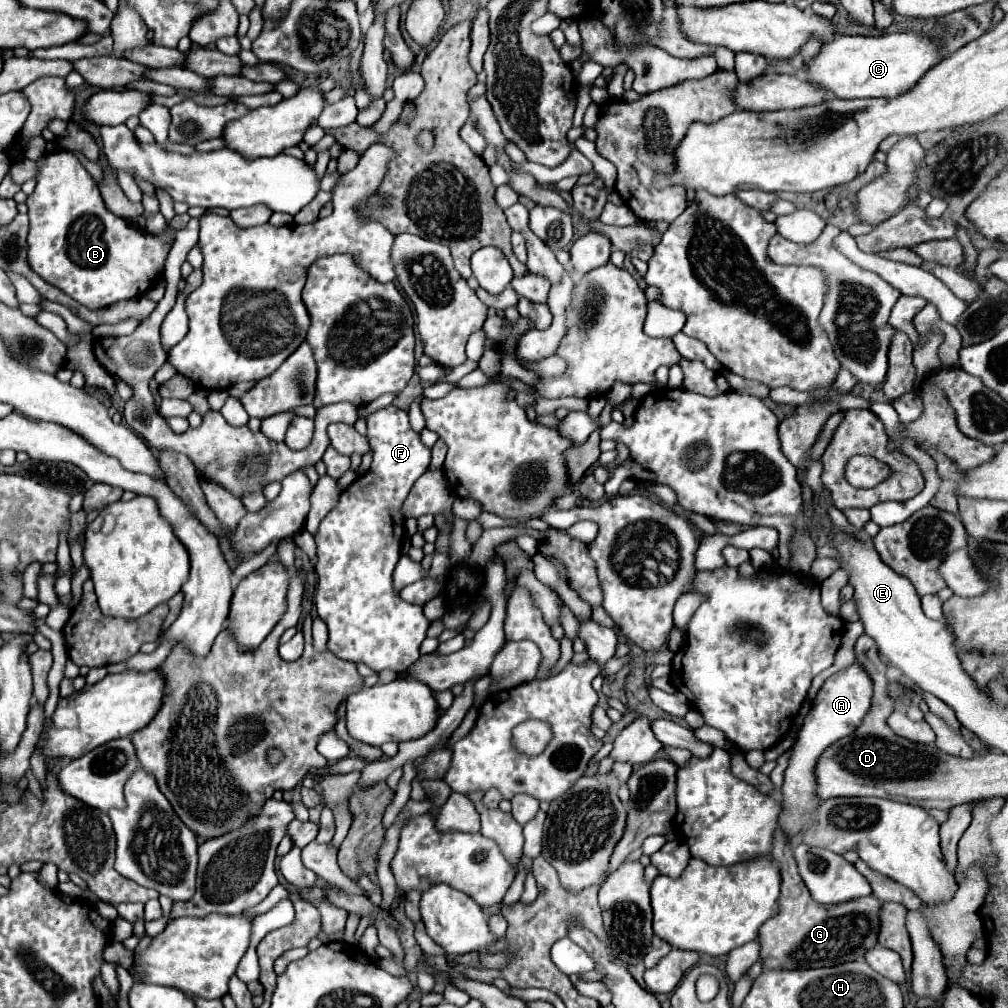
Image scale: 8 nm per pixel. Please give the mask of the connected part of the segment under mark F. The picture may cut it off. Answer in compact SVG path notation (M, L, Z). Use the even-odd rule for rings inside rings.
M388 405L368 419L368 439L374 449L374 459L366 475L360 475L348 485L336 503L336 507L322 519L316 539L318 555L318 589L316 589L316 611L328 625L328 649L346 661L362 661L374 671L390 669L394 673L406 671L418 661L418 647L426 637L428 619L420 605L406 603L398 597L392 587L392 571L400 559L400 547L404 541L404 515L402 503L408 497L412 485L430 465L430 449L422 443L420 435L412 431L408 423L408 411Z

